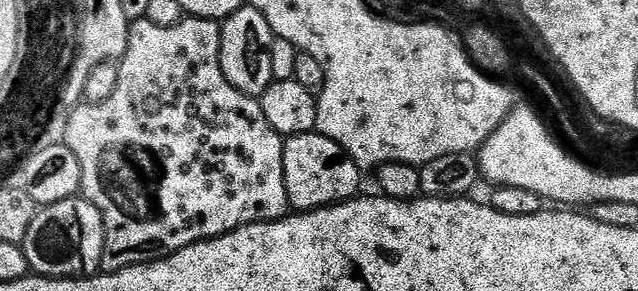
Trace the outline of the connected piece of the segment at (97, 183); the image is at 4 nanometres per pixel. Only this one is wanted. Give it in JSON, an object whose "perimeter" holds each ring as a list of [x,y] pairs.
{"perimeter":[[[185,16],[180,23],[176,23],[174,27],[156,27],[156,23],[151,21],[131,21],[130,34],[128,35],[128,47],[124,51],[121,61],[117,62],[118,78],[116,79],[116,91],[112,91],[112,95],[108,95],[108,99],[104,99],[104,103],[96,103],[95,105],[87,105],[85,103],[77,105],[70,113],[68,119],[68,127],[64,134],[64,143],[72,151],[72,155],[76,155],[76,159],[80,159],[80,175],[82,176],[81,196],[87,201],[91,201],[93,205],[100,211],[102,222],[106,228],[106,238],[104,239],[104,255],[102,256],[103,274],[115,273],[124,267],[132,267],[133,265],[147,265],[149,261],[160,261],[163,257],[171,257],[174,253],[179,253],[184,247],[195,245],[198,241],[207,241],[213,237],[223,237],[225,233],[230,233],[234,229],[239,229],[245,225],[252,223],[260,223],[261,221],[281,221],[283,217],[291,212],[290,200],[288,199],[288,191],[284,187],[284,155],[282,154],[282,146],[284,138],[275,131],[268,123],[268,119],[264,119],[264,111],[261,104],[255,98],[249,97],[247,93],[236,91],[236,87],[232,87],[232,83],[228,83],[228,79],[224,79],[224,71],[220,67],[220,35],[222,34],[222,26],[217,21],[209,21],[203,17]]]}

